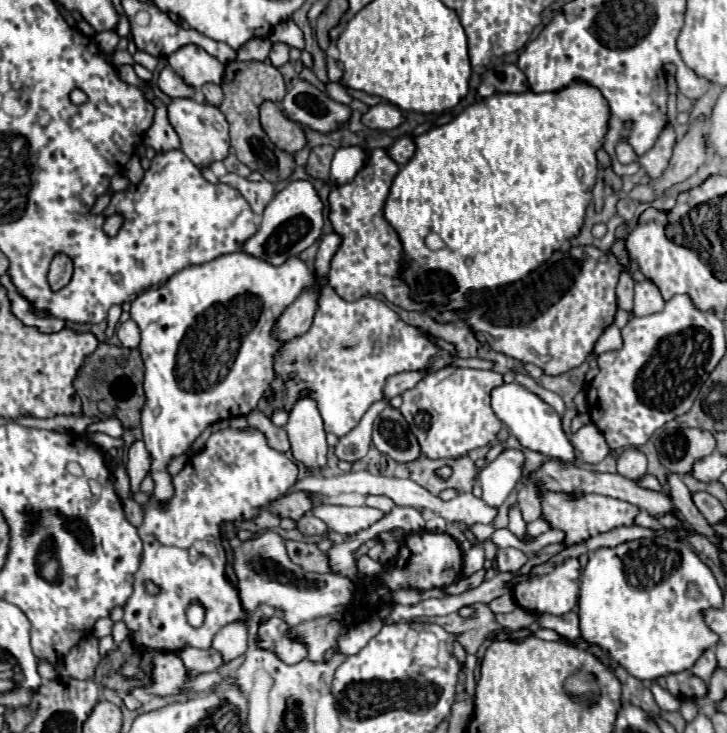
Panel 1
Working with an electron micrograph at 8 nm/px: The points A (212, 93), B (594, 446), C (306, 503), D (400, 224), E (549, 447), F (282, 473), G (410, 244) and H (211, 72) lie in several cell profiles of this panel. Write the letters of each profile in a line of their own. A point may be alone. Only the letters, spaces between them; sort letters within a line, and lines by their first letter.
A
B
C
D G
E
F
H

